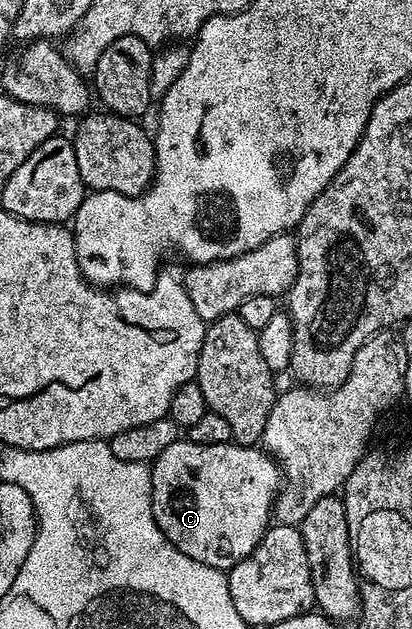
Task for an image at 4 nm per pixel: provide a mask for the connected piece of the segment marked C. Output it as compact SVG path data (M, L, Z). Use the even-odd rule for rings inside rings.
M180 441L169 445L151 467L153 517L165 537L185 557L228 572L263 540L273 519L275 497L281 486L281 467L266 450L234 441L221 445L197 445Z

